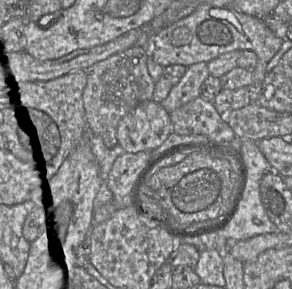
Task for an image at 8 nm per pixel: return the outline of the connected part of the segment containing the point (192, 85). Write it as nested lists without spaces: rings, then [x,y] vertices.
[[[196,63],[186,68],[186,72],[169,92],[160,105],[170,114],[200,96],[200,88],[209,76],[207,63]]]

